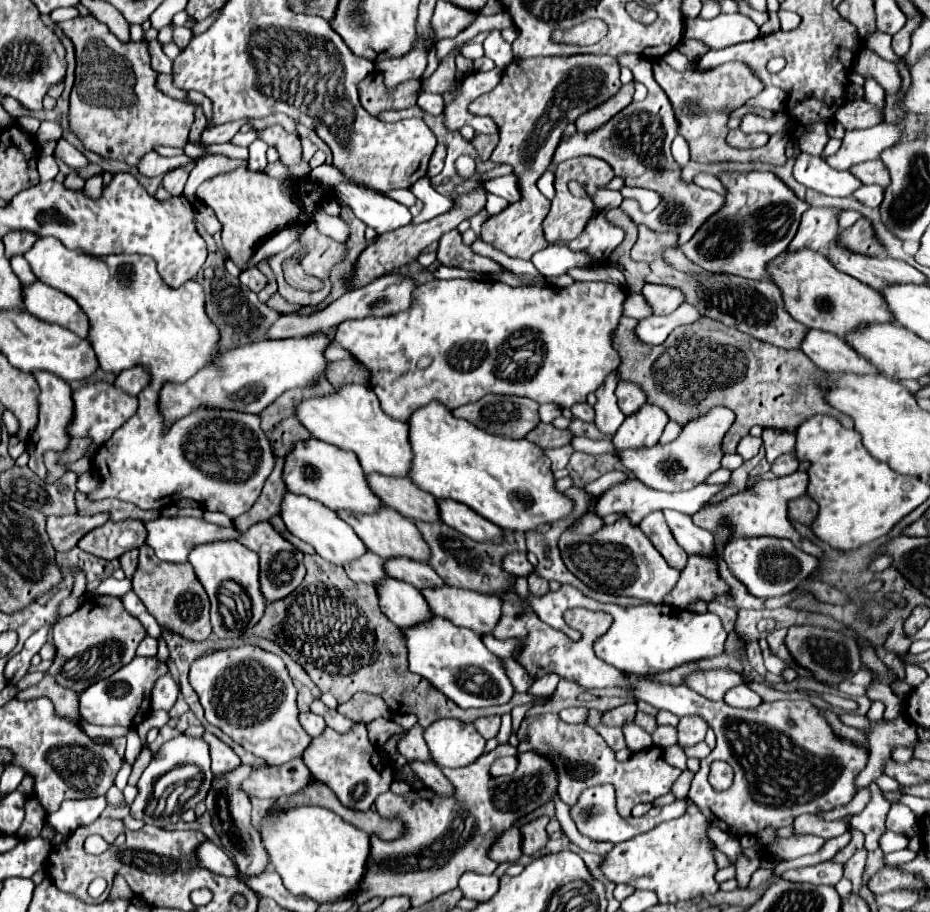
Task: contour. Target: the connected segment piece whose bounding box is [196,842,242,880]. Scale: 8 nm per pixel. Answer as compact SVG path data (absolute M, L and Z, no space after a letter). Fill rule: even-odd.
M206 842L200 844L196 850L198 856L198 864L208 868L214 874L222 874L222 876L234 876L238 880L242 880L242 872L238 872L238 868L234 868L234 862L230 860L230 856L218 848L214 842Z

